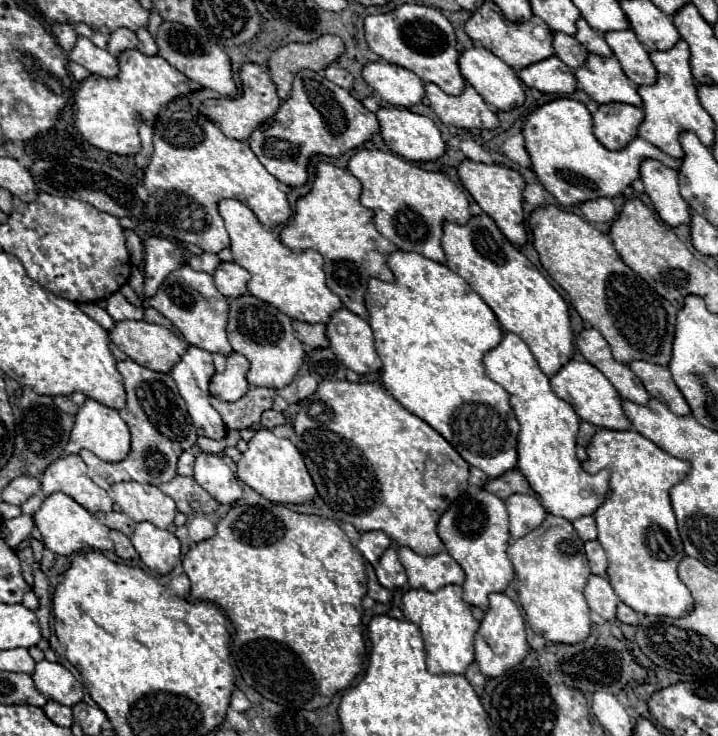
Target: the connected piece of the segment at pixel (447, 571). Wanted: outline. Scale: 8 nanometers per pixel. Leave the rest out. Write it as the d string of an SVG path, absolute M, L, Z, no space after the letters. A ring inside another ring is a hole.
M398 548L398 558L408 574L412 588L436 592L448 584L462 584L464 572L458 562L448 554L440 552L436 556L420 556L410 548Z

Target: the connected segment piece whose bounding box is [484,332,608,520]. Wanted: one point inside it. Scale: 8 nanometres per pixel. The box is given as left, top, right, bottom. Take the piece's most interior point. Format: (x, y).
(548, 426)

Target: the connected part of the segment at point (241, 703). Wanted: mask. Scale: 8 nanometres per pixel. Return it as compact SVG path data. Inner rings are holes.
M238 688L232 692L232 702L230 706L236 710L236 712L246 712L250 710L250 700L244 696L244 692L240 692Z

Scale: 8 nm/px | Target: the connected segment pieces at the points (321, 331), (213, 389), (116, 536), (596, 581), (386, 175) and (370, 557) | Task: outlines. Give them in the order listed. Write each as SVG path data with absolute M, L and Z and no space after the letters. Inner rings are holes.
M300 320L292 322L296 338L306 344L312 350L328 348L328 336L326 336L326 324L306 324Z
M230 354L226 372L224 374L214 374L210 382L210 394L216 396L218 400L224 402L236 402L248 392L248 382L246 374L250 370L250 362L242 354Z
M112 530L112 532L110 532L110 538L114 540L116 554L118 554L122 560L138 560L138 554L136 554L136 550L134 550L134 546L132 546L132 542L130 542L128 536Z
M590 576L588 584L584 588L584 596L586 602L590 606L590 610L598 612L604 620L616 620L616 606L618 606L618 596L612 590L610 582L602 576Z
M358 150L348 162L348 170L362 182L360 202L374 210L374 224L382 236L402 252L416 252L440 264L446 262L442 250L444 222L466 224L470 220L468 198L460 186L440 172L426 172L414 162L382 150Z
M364 532L360 542L358 542L358 550L362 552L362 556L376 566L376 562L380 560L380 556L384 554L384 550L390 546L390 538L384 532Z

